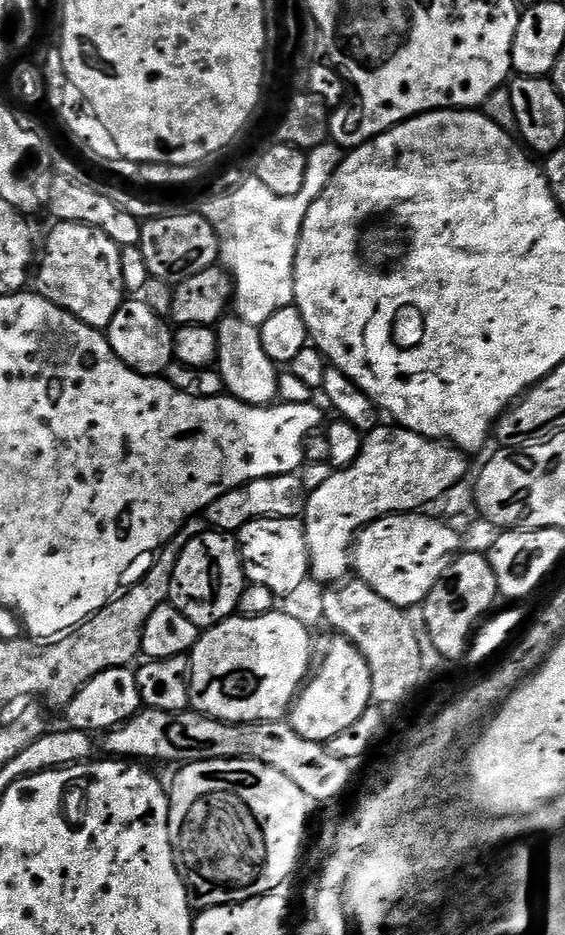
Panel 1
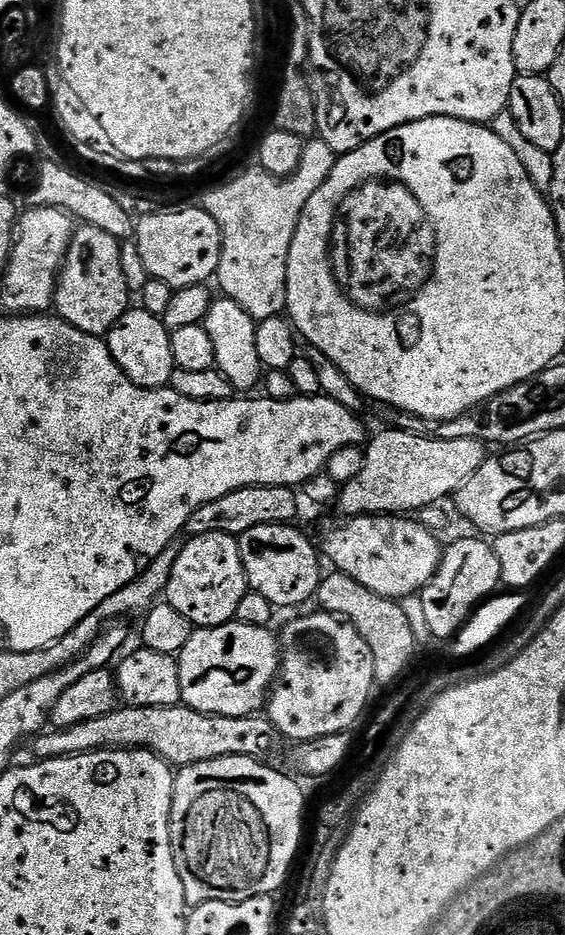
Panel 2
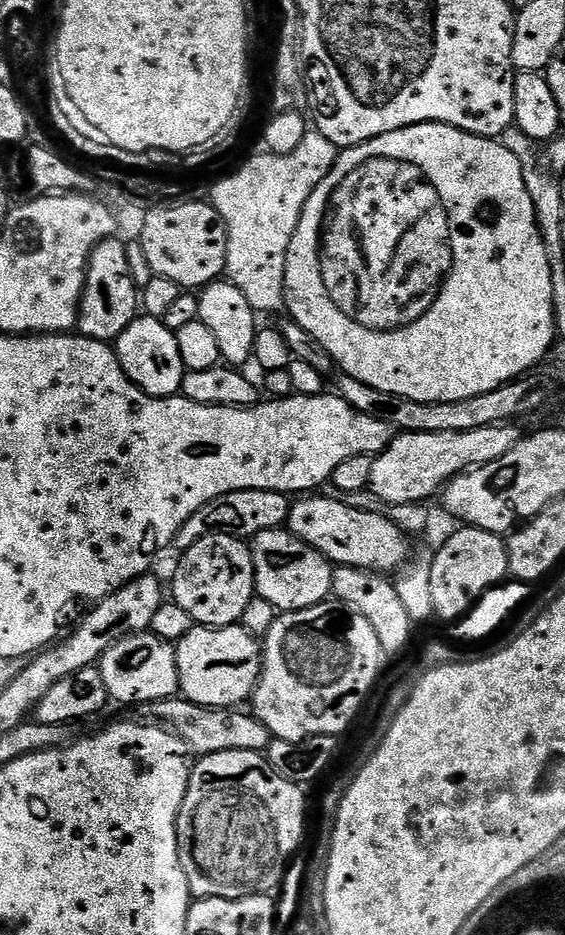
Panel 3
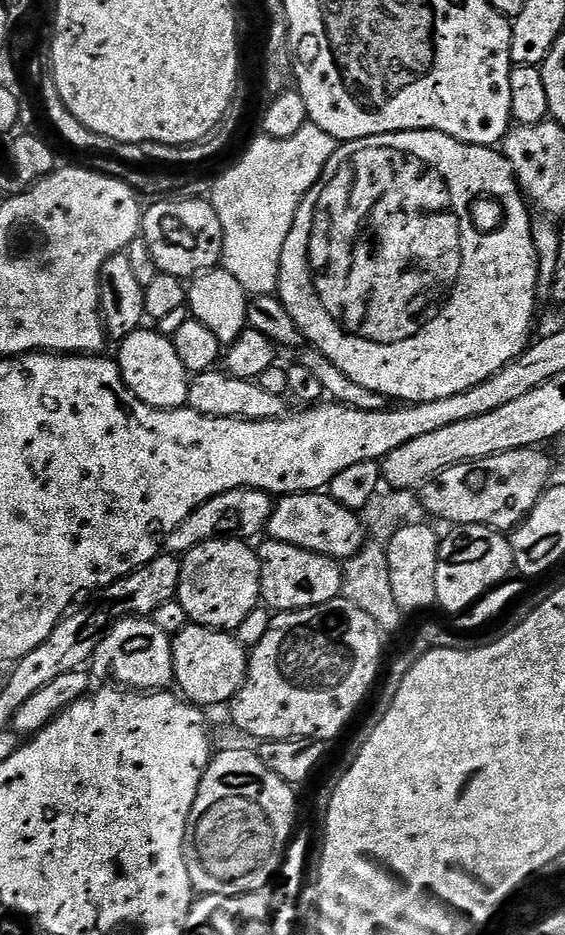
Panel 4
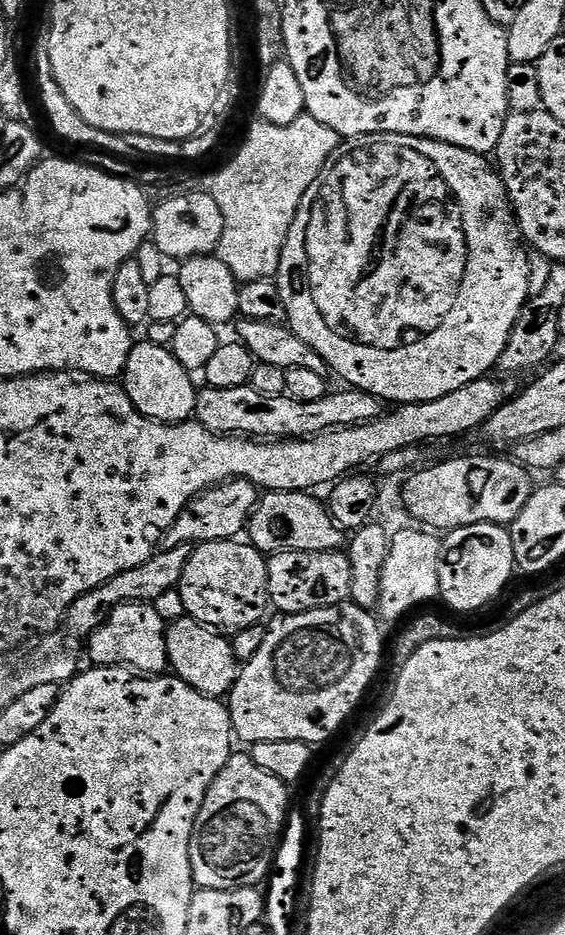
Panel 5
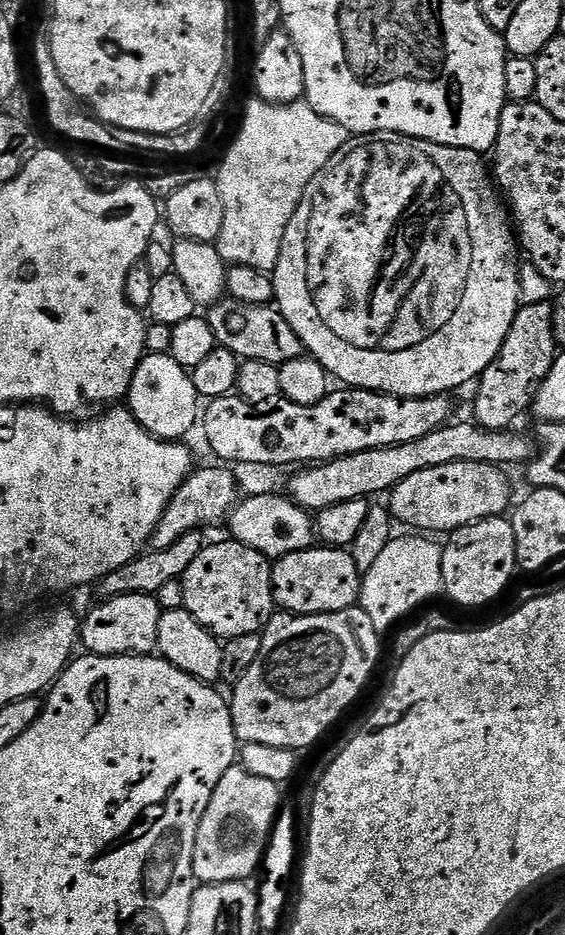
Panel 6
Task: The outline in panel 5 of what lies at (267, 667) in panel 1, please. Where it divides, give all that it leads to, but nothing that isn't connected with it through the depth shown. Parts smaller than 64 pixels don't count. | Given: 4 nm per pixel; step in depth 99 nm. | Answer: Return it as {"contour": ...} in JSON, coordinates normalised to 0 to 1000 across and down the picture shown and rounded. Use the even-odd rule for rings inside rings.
{"contour":[[[327,661],[303,664],[294,672],[294,695],[303,718],[358,742],[396,747],[418,732],[421,707],[409,683],[349,663]]]}

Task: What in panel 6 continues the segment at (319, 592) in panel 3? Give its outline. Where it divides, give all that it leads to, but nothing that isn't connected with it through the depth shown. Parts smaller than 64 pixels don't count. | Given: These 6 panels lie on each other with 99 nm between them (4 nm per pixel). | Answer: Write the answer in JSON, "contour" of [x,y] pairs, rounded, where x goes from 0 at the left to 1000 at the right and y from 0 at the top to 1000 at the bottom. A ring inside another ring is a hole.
{"contour":[[[554,584],[506,593],[481,604],[481,630],[490,651],[527,659],[554,659],[632,649],[641,614],[621,589]]]}

